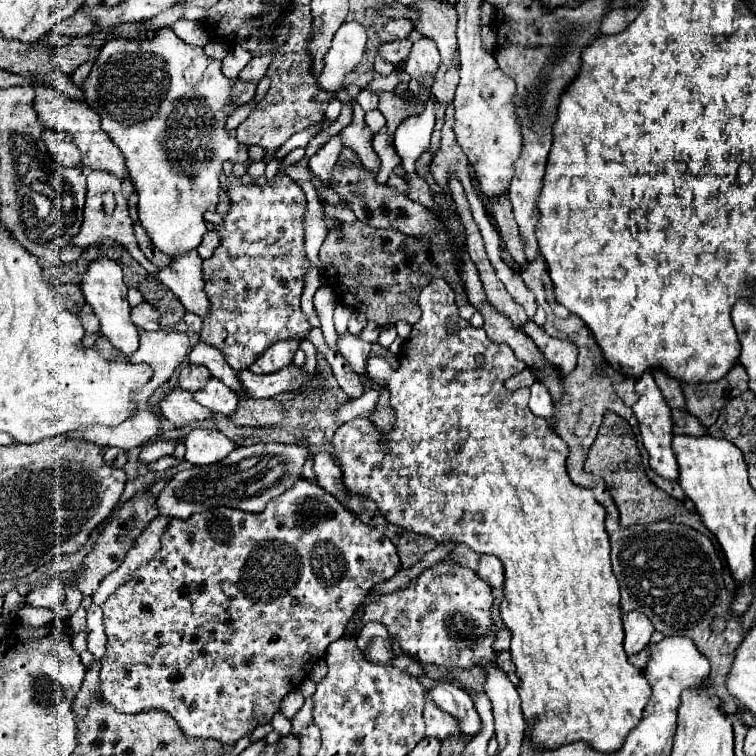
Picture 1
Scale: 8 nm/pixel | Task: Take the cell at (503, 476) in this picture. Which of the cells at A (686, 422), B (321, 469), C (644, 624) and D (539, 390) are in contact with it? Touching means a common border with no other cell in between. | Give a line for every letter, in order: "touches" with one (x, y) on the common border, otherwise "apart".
A: apart
B: touches (339, 467)
C: touches (623, 635)
D: touches (531, 410)

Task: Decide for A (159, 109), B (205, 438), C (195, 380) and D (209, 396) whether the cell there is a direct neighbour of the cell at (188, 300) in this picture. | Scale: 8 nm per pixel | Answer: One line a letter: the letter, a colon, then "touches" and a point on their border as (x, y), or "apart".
A: touches (185, 253)
B: apart
C: apart
D: apart

